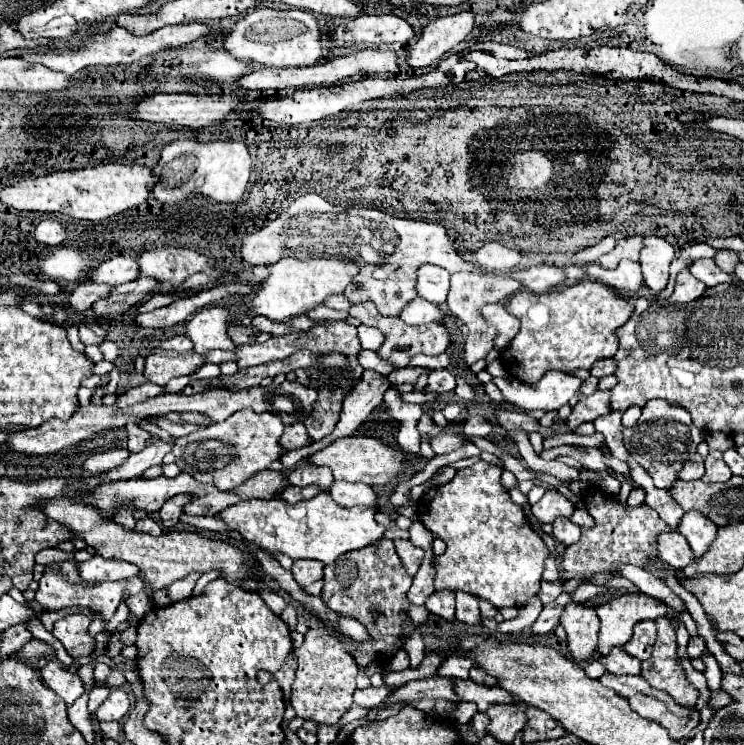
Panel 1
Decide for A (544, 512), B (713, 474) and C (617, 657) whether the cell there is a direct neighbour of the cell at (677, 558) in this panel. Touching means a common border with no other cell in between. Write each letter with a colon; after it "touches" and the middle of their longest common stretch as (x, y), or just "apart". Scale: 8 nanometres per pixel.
A: apart
B: apart
C: apart

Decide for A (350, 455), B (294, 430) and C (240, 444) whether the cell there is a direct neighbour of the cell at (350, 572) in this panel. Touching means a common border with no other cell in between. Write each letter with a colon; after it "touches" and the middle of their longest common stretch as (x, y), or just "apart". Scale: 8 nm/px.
A: apart
B: apart
C: apart

